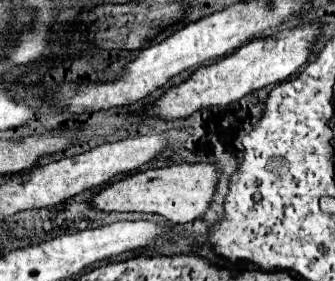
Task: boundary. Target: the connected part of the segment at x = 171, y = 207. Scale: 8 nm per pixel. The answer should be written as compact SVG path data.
M182 163L182 165L162 167L162 169L148 169L110 185L102 193L98 193L92 199L92 203L100 211L158 213L170 219L174 225L190 223L202 217L212 205L220 173L222 173L220 167L212 167L212 163L194 163L194 165Z

